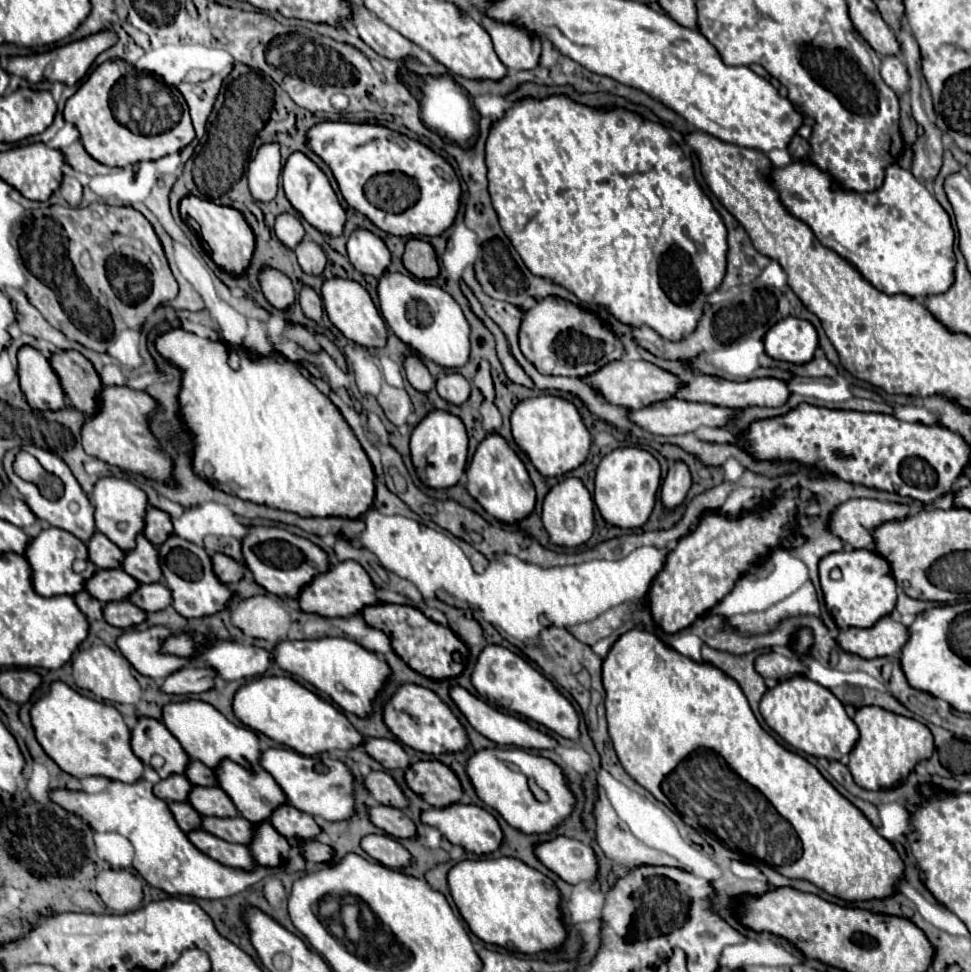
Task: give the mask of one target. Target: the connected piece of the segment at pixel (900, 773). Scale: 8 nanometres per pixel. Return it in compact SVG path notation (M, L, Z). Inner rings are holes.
M865 706L857 710L855 724L859 728L859 742L849 756L849 772L857 786L865 790L889 790L903 784L909 772L933 754L933 736L929 728L917 720L893 714L879 706Z

